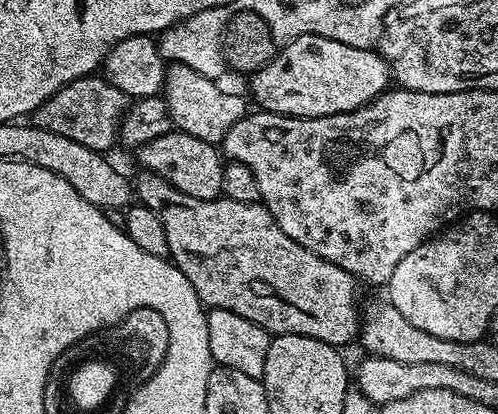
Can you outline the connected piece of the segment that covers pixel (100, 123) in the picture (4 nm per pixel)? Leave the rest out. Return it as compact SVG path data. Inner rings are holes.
M92 75L61 87L30 114L29 121L39 129L53 131L53 135L65 135L65 139L73 139L73 143L81 143L81 147L106 154L107 149L117 145L119 123L128 108L129 98L113 87L106 76Z

